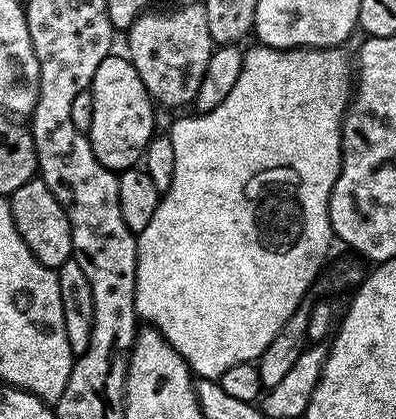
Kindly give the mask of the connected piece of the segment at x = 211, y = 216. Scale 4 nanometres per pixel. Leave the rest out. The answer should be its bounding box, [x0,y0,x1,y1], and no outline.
[135,45,353,381]

